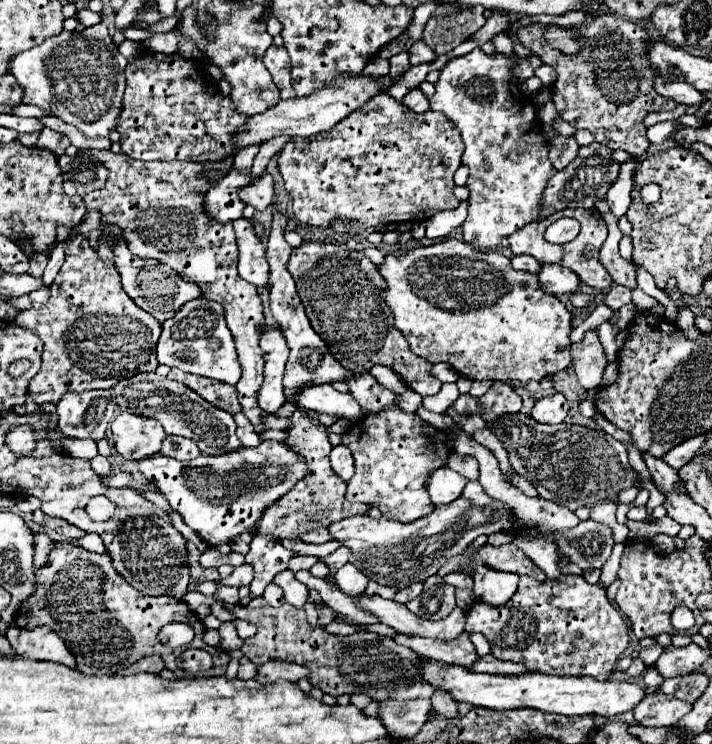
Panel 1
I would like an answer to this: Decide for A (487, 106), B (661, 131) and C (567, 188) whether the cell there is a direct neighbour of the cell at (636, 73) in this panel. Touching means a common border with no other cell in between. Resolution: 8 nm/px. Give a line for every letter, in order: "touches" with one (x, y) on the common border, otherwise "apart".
A: touches (538, 56)
B: touches (646, 137)
C: touches (604, 144)

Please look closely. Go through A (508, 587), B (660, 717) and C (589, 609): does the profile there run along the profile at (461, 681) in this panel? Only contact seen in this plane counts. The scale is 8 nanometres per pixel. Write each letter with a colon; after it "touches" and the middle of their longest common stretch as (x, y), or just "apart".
A: apart
B: touches (641, 700)
C: touches (568, 675)

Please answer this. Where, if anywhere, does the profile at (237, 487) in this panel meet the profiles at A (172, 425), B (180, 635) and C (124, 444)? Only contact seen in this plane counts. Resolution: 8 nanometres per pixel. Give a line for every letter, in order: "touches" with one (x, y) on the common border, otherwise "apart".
A: touches (221, 453)
B: apart
C: touches (148, 456)

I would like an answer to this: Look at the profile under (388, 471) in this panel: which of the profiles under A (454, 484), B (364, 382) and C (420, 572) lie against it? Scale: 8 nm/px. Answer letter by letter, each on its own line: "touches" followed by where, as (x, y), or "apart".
A: touches (426, 483)
B: touches (383, 410)
C: touches (409, 522)

